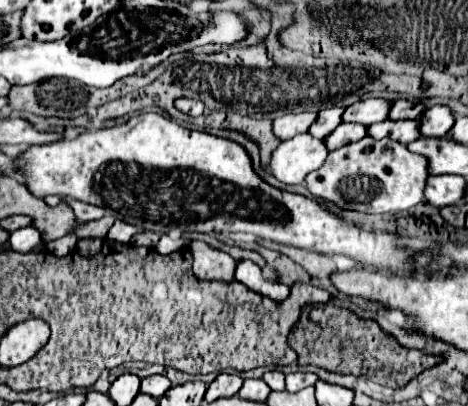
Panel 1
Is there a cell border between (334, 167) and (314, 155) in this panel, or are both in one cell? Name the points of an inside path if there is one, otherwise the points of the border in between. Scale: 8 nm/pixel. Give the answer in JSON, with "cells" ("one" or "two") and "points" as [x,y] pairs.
{"cells":"two","points":[[304,183],[305,178],[312,171],[317,171],[322,167],[329,152]]}

